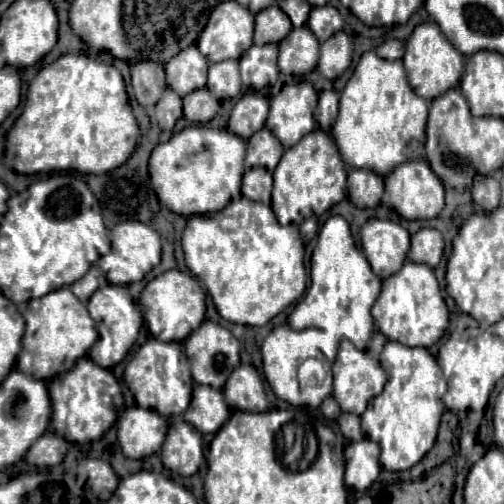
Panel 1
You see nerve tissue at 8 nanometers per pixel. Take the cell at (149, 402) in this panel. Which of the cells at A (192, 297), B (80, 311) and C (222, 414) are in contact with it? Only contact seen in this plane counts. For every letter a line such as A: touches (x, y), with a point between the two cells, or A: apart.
A: touches (166, 341)
B: apart
C: touches (189, 403)

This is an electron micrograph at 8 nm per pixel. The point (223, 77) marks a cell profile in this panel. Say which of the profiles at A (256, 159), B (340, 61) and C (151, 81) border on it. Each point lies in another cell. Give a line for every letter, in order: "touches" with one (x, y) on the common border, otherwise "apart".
A: apart
B: apart
C: apart

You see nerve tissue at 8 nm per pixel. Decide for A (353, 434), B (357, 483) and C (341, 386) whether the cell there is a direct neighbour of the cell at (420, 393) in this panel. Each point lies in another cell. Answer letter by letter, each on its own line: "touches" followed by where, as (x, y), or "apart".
A: touches (361, 427)
B: touches (379, 451)
C: touches (386, 380)

